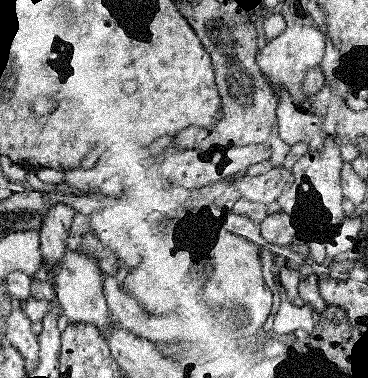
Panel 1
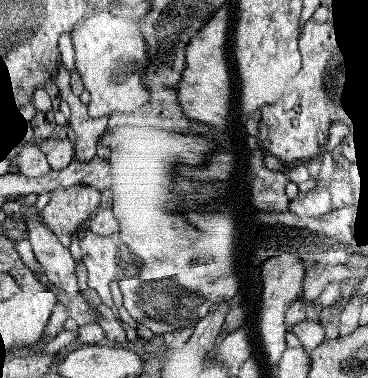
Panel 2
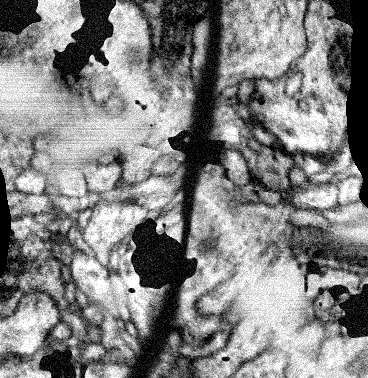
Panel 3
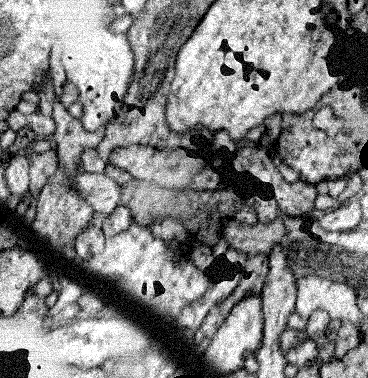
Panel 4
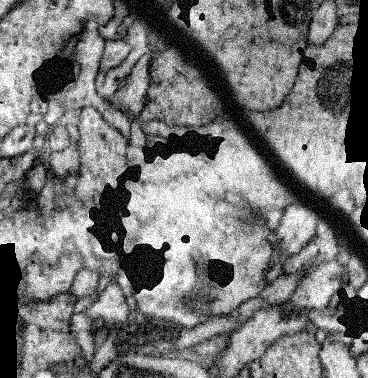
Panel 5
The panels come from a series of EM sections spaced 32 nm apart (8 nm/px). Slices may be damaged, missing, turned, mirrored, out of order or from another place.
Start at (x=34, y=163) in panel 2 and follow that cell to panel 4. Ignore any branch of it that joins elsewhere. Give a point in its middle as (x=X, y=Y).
(x=17, y=175)

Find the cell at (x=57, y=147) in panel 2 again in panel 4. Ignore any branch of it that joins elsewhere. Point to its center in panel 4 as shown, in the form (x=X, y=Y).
(x=42, y=166)

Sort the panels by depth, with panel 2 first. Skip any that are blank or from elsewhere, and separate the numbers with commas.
2, 3, 4, 1, 5

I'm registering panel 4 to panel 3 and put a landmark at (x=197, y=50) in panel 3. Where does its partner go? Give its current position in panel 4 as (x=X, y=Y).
(x=178, y=75)

